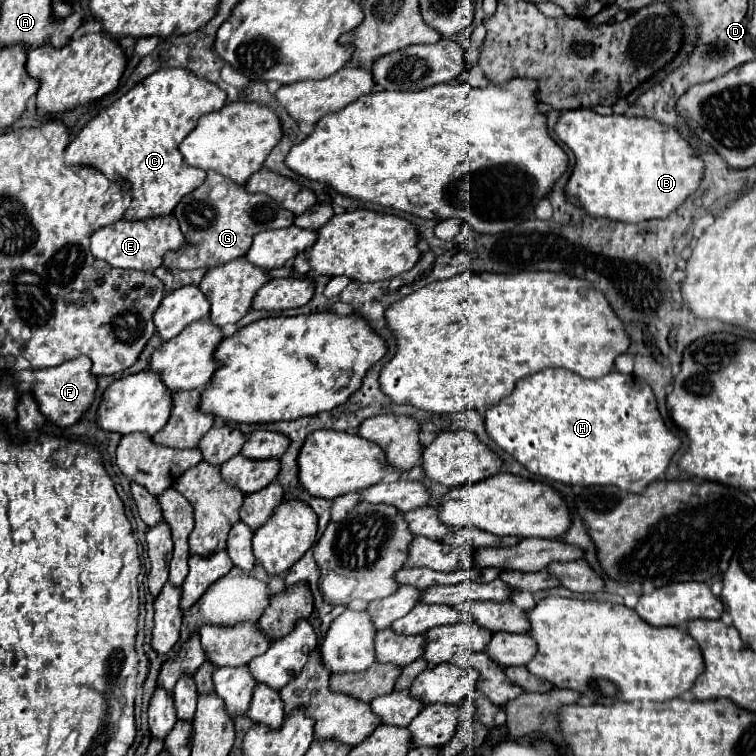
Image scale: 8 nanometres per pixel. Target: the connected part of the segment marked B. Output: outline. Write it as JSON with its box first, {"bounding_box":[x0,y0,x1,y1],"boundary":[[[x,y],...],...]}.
{"bounding_box":[555,109,703,223],"boundary":[[[575,109],[565,111],[559,117],[555,135],[575,155],[575,167],[565,185],[565,195],[571,197],[591,217],[605,217],[623,223],[665,219],[699,187],[699,181],[703,177],[703,161],[697,159],[691,145],[673,127],[651,121],[647,117],[603,117],[591,109]]]}

